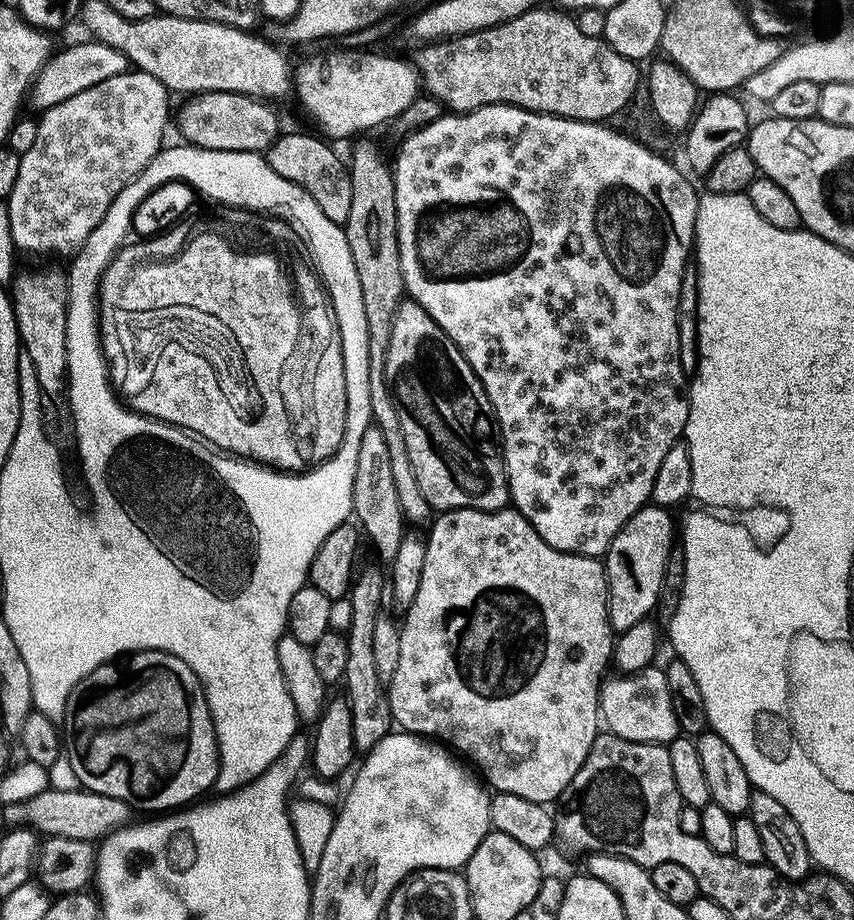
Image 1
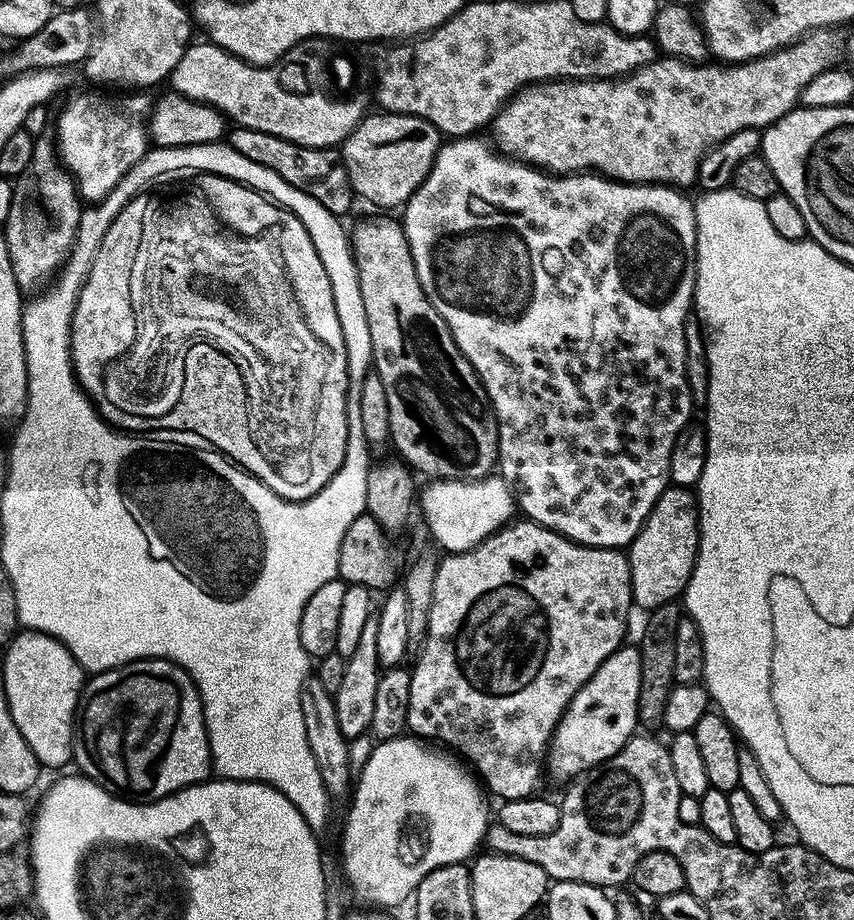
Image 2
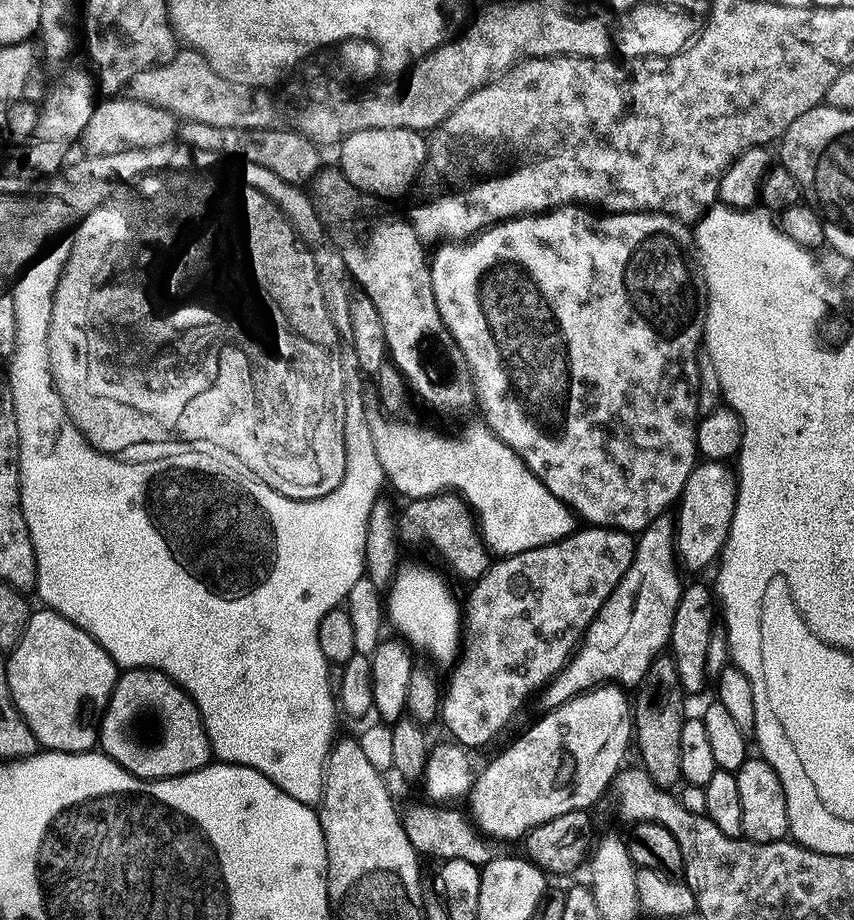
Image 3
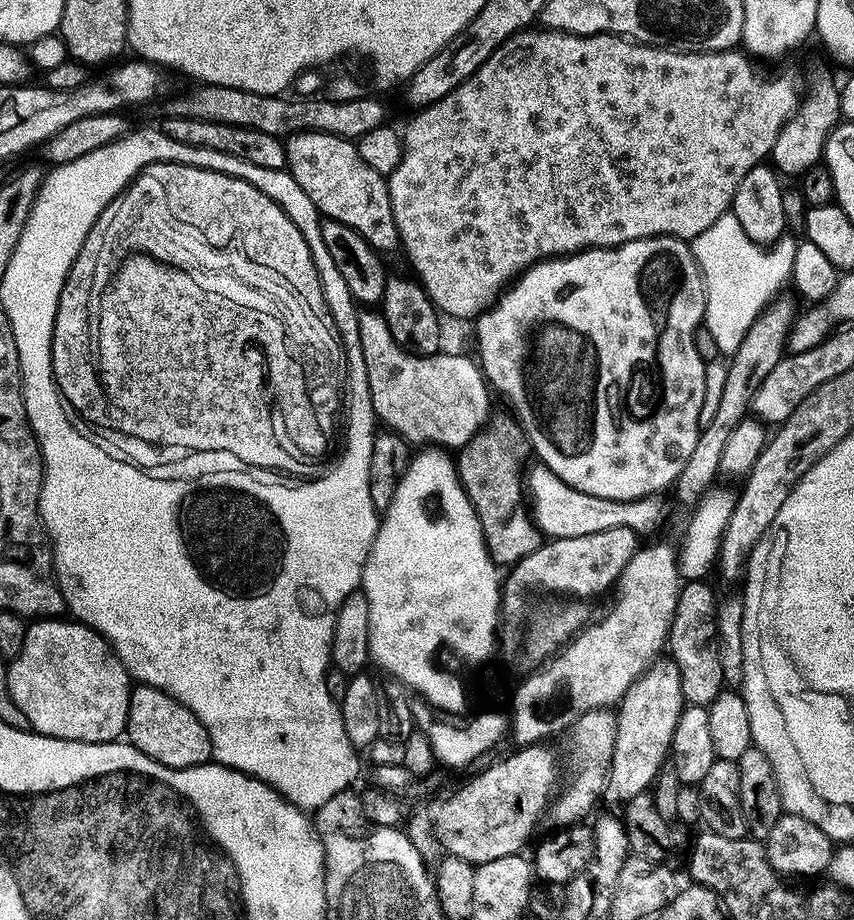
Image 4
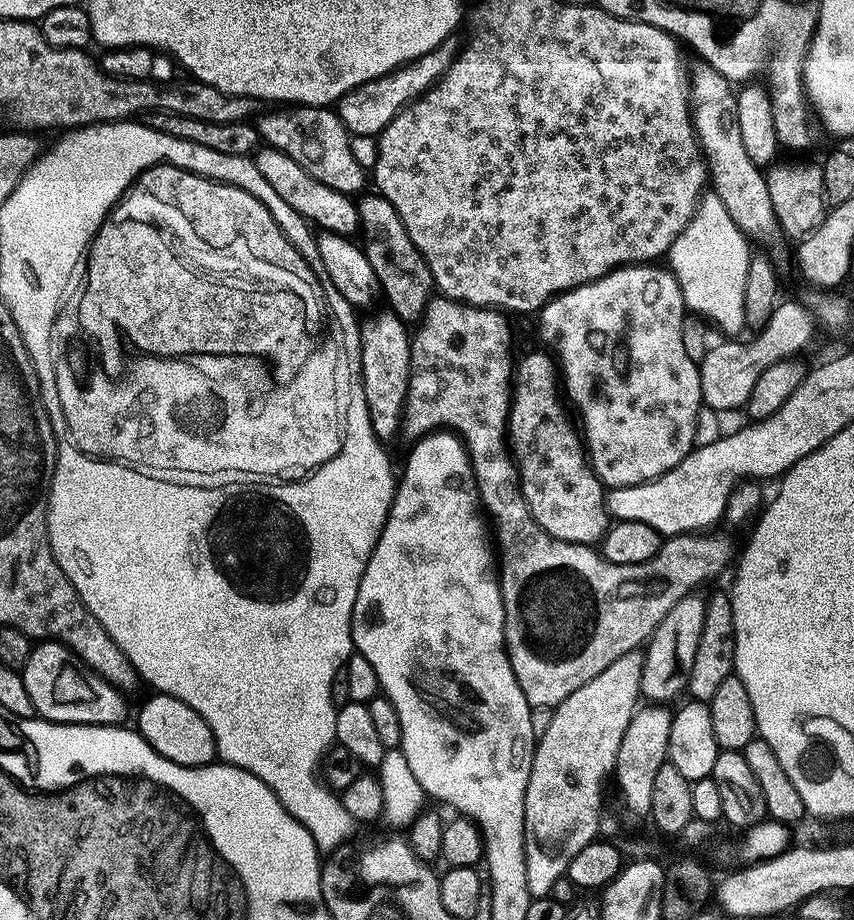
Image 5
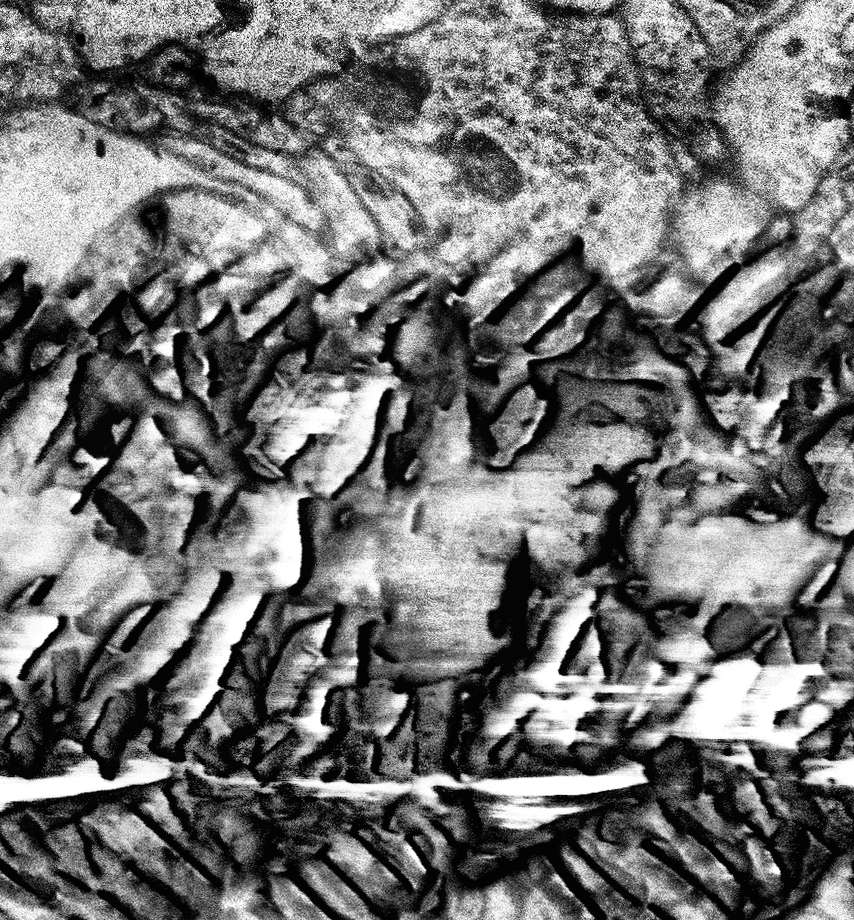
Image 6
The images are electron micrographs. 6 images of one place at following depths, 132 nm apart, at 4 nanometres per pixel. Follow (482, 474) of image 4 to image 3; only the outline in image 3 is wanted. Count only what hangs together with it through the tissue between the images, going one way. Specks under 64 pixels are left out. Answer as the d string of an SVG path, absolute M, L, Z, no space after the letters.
M441 494L427 500L413 500L409 508L398 516L398 536L405 544L428 543L442 559L448 563L448 568L460 580L475 582L488 571L490 556L486 551L477 529L468 522L469 507L456 494Z

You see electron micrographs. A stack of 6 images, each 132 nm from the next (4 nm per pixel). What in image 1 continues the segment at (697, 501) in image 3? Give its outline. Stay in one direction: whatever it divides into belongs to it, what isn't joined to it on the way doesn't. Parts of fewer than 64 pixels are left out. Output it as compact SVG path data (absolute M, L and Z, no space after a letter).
M644 508L612 540L604 569L608 575L608 605L613 632L619 634L638 626L657 611L659 595L662 594L666 566L673 547L678 544L678 524L672 521L673 513L666 508Z

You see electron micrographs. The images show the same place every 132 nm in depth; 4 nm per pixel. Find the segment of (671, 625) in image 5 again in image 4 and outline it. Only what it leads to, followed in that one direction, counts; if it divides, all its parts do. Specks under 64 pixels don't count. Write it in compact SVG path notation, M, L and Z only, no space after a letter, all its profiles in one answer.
M660 658L638 678L615 713L617 742L614 746L612 769L603 799L612 804L636 801L657 783L669 761L674 730L682 718L686 705L682 694L682 678L675 660Z

